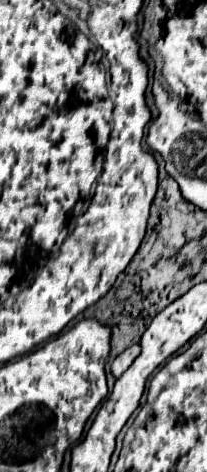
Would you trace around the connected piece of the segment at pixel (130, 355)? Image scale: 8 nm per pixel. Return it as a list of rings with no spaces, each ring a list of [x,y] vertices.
[[[131,345],[131,347],[127,347],[121,355],[117,355],[117,359],[111,363],[111,373],[115,375],[115,377],[119,377],[135,359],[137,359],[137,355],[141,353],[141,347],[139,345]]]

